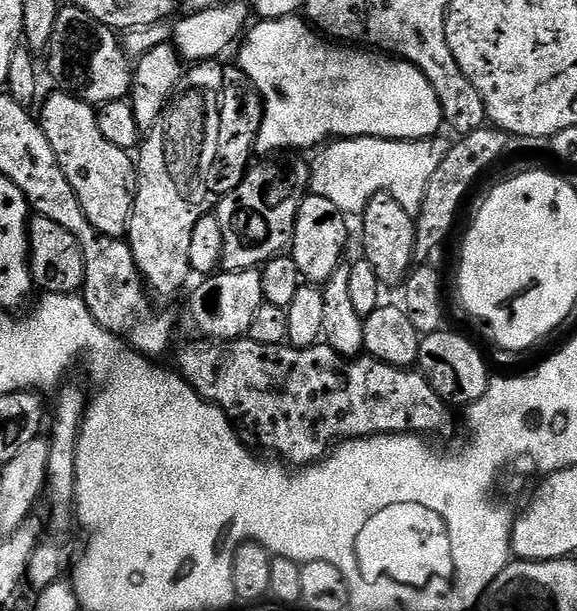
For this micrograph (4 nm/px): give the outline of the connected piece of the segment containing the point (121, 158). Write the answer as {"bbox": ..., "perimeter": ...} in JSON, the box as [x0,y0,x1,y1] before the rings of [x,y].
{"bbox":[37,93,136,238],"perimeter":[[[54,93],[44,100],[43,111],[37,114],[45,140],[49,140],[53,156],[57,156],[61,172],[65,172],[65,180],[69,180],[85,216],[89,216],[89,224],[93,224],[97,232],[105,232],[105,236],[123,238],[135,203],[136,163],[128,151],[105,140],[101,128],[97,128],[96,107],[71,94]]]}

